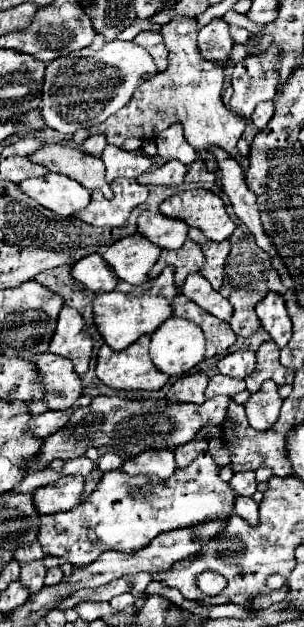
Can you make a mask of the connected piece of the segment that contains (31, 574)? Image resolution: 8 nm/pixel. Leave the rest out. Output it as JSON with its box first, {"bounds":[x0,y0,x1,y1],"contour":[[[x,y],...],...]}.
{"bounds":[19,559,47,595],"contour":[[[39,559],[39,563],[23,563],[19,581],[29,589],[31,595],[35,595],[39,589],[43,589],[45,573],[47,573],[47,569],[43,565],[43,559]]]}

